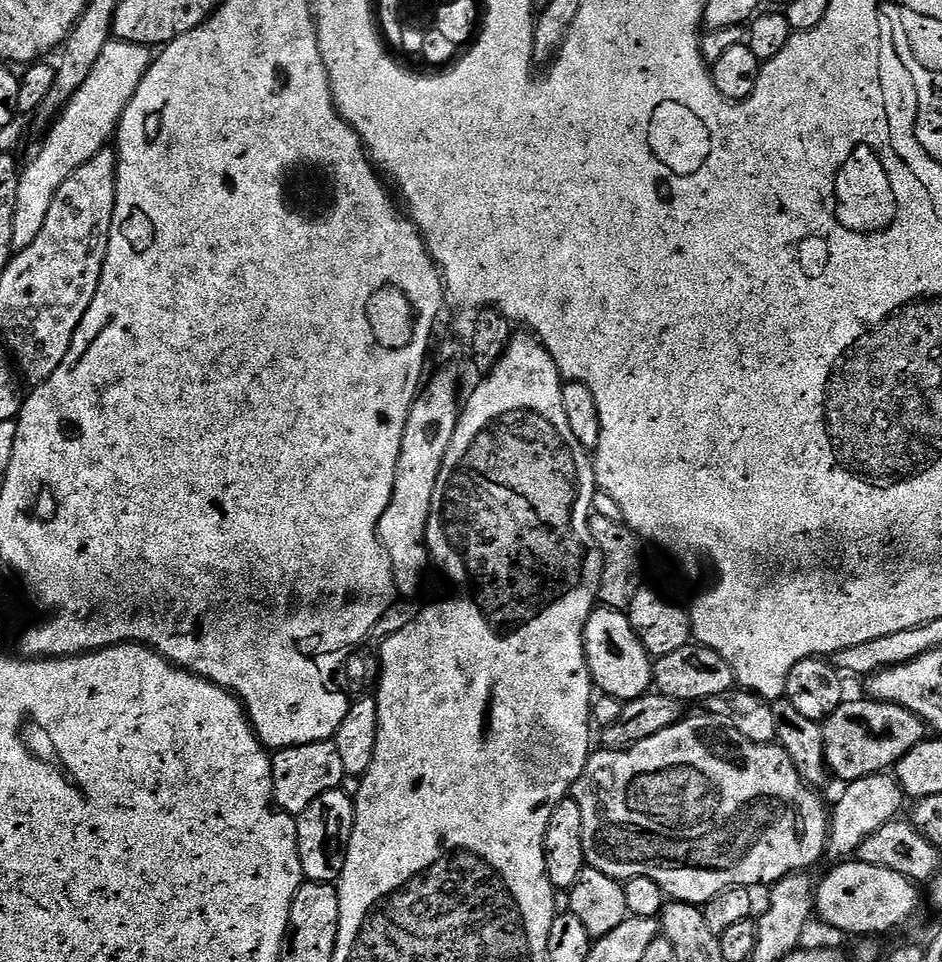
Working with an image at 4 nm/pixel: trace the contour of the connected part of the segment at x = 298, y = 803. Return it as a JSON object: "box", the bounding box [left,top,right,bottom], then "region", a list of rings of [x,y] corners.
{"box":[272,740,348,818],"region":[[[319,740],[293,748],[282,748],[272,761],[274,779],[274,803],[281,812],[299,818],[302,813],[322,794],[332,788],[340,788],[348,771],[338,746],[332,740]]]}

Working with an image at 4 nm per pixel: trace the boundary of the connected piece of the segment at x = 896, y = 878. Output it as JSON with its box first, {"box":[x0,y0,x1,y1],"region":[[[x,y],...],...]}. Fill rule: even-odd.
{"box":[814,858,922,938],"region":[[[852,858],[849,859],[847,862],[840,862],[837,863],[840,864],[837,866],[837,868],[832,868],[829,870],[828,873],[825,874],[824,877],[821,878],[820,884],[819,880],[818,883],[815,885],[814,888],[814,912],[817,917],[821,916],[822,919],[825,920],[826,923],[829,924],[832,928],[837,928],[840,932],[849,932],[852,936],[864,936],[860,938],[868,938],[871,936],[868,936],[871,934],[871,932],[888,932],[891,930],[891,928],[896,928],[899,926],[899,924],[904,924],[907,922],[908,919],[911,918],[912,915],[916,912],[916,907],[919,906],[920,900],[922,904],[922,892],[920,889],[920,892],[915,883],[913,881],[909,880],[907,876],[903,876],[902,874],[898,874],[894,870],[890,870],[889,868],[884,867],[882,864],[865,864],[863,859],[860,858]]]}

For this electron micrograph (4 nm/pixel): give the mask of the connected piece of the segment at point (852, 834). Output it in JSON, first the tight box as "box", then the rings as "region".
{"box":[830,772,906,858],"region":[[[876,772],[873,776],[853,780],[845,788],[848,789],[841,794],[836,812],[834,808],[830,816],[830,852],[840,856],[836,858],[851,857],[868,837],[876,835],[881,828],[889,827],[900,807],[906,803],[904,788],[896,776],[888,772]]]}

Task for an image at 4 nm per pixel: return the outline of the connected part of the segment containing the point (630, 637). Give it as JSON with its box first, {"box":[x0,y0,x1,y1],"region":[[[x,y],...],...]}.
{"box":[584,607,654,702],"region":[[[597,607],[584,628],[585,652],[588,668],[592,672],[593,685],[603,695],[627,702],[645,695],[654,684],[654,660],[648,655],[636,627],[623,611]]]}

